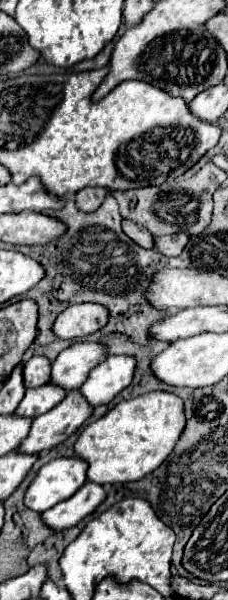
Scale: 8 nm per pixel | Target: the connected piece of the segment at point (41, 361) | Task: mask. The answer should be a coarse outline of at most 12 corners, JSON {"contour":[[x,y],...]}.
{"contour":[[33,355],[23,363],[25,387],[45,385],[51,361]]}

